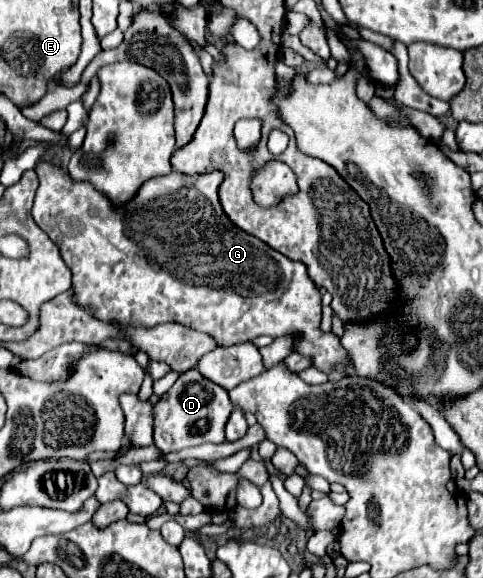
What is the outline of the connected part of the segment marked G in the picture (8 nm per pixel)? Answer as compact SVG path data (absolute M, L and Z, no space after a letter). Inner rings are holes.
M37 162L35 164L35 172L39 176L39 188L37 188L37 196L35 196L35 204L31 208L31 216L37 222L37 226L41 230L45 230L61 248L61 256L65 260L65 264L71 268L73 272L73 300L89 310L95 318L109 322L109 324L117 324L121 328L131 328L131 326L145 326L145 328L153 328L157 324L163 322L179 322L183 326L195 328L199 332L205 332L209 336L213 336L217 340L219 346L233 346L233 344L241 344L241 342L249 342L257 336L271 336L271 338L279 338L279 336L291 336L293 338L293 352L299 352L301 356L309 356L311 364L319 368L321 372L329 374L337 364L347 364L345 366L345 374L351 376L355 374L353 362L349 358L349 352L341 346L339 338L333 332L323 332L321 330L321 294L317 290L317 286L313 284L313 280L307 274L307 268L303 262L297 260L289 260L287 256L275 252L271 246L267 246L265 242L249 236L247 232L235 228L231 224L231 220L225 216L225 212L221 210L219 204L219 184L223 180L221 172L209 172L209 174L195 174L195 176L187 176L187 174L179 174L179 172L171 172L169 176L159 176L159 178L151 178L147 180L137 194L127 202L127 204L111 204L109 198L105 198L101 192L97 192L93 188L93 184L87 182L77 182L73 180L67 172L63 172L61 166L55 166L51 162Z

